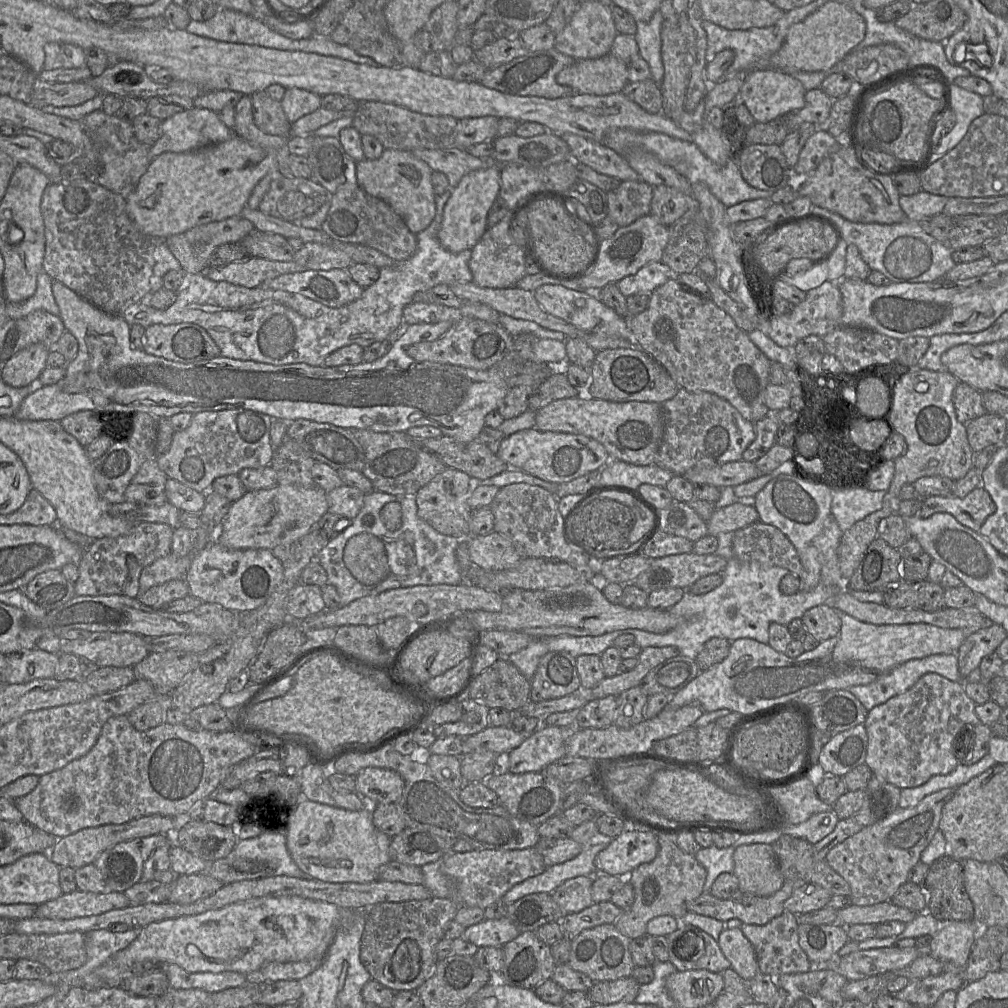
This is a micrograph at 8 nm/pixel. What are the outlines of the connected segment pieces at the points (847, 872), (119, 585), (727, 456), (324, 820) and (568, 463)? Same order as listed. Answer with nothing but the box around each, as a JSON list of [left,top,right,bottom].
[[825,788,954,906],[74,522,173,596],[655,388,755,476],[284,798,391,883],[497,428,610,482]]

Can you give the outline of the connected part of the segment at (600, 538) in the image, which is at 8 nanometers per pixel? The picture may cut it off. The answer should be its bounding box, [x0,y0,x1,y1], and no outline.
[564,491,653,552]

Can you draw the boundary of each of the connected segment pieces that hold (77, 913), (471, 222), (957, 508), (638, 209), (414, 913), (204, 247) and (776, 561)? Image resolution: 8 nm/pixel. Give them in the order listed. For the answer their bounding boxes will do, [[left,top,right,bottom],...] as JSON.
[[34,890,130,919],[438,165,500,253],[917,486,996,533],[607,181,653,227],[360,898,459,993],[165,216,255,274],[732,521,802,577]]

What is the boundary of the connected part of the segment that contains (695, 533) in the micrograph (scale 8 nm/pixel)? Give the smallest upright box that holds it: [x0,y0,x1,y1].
[660,501,708,542]

